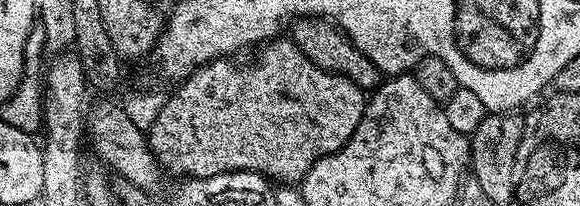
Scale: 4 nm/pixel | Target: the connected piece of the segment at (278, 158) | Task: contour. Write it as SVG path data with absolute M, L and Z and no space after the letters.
M276 38L266 46L260 47L255 54L255 61L252 64L234 64L236 61L231 58L213 60L209 64L204 64L182 81L176 87L179 89L172 96L168 95L164 99L163 109L161 114L157 116L157 122L153 122L153 126L146 133L147 145L151 148L151 153L155 155L155 161L164 173L176 172L179 178L191 177L200 180L226 172L259 172L262 176L266 176L268 181L278 182L283 186L295 186L303 181L305 174L309 174L309 170L317 161L334 152L340 152L345 146L345 142L349 142L353 130L357 130L357 122L361 122L361 114L367 105L362 88L353 86L343 76L334 76L332 72L325 72L316 64L309 62L301 54L299 47L289 38Z

